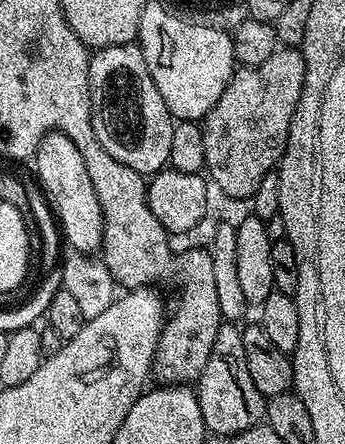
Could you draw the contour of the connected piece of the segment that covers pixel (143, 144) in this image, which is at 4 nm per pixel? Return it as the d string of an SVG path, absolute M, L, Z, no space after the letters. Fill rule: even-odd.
M139 43L93 51L88 61L88 89L94 134L106 154L141 174L155 174L168 164L174 117L168 113L166 102L162 102L150 70L146 70Z

